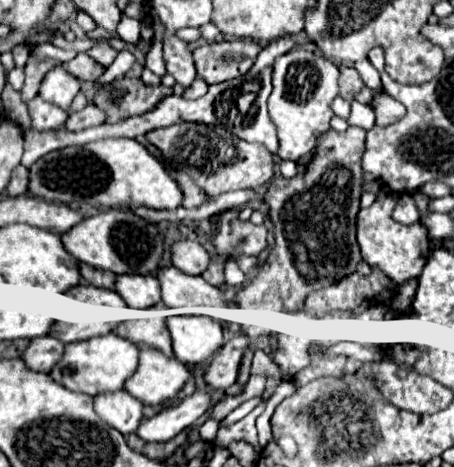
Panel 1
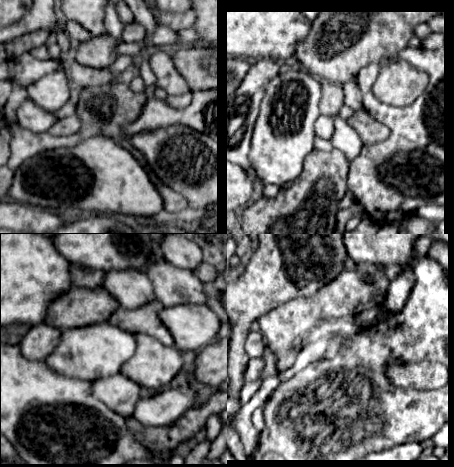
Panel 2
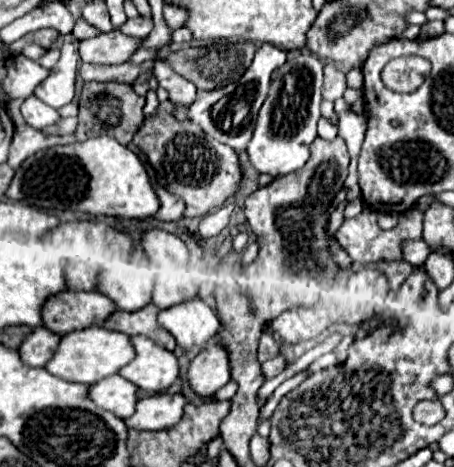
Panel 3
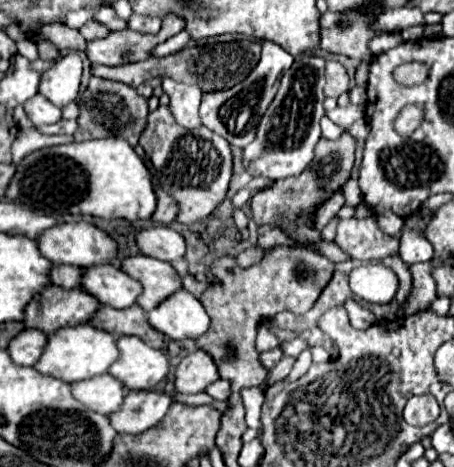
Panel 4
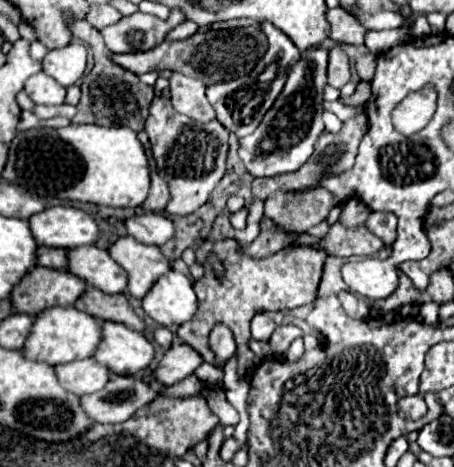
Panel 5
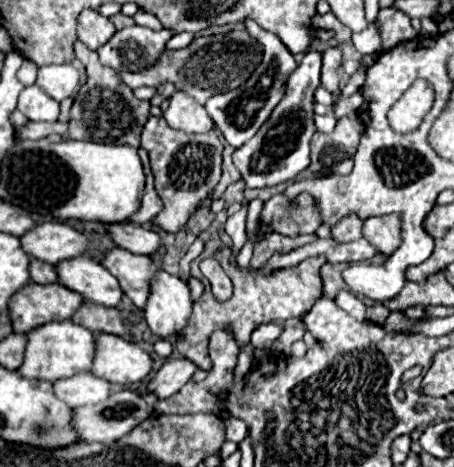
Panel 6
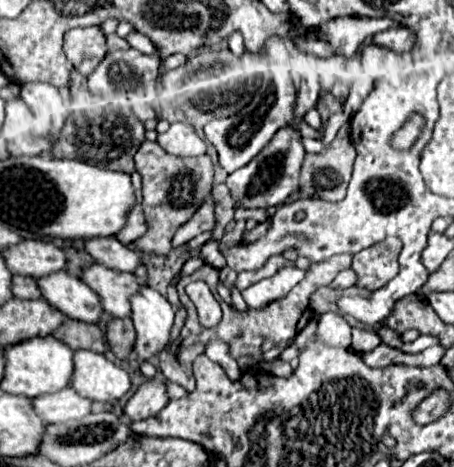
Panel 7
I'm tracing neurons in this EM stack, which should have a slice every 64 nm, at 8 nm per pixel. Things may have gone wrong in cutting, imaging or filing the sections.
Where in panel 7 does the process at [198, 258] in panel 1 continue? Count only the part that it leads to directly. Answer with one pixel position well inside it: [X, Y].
[109, 252]

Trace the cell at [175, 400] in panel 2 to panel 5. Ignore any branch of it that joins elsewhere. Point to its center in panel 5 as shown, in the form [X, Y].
[123, 399]

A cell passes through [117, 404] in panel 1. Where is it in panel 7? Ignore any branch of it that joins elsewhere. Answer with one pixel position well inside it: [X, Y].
[66, 406]

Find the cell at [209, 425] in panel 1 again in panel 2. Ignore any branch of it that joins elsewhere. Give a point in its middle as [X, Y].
[213, 428]

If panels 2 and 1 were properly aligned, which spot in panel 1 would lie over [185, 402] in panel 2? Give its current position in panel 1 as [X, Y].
[183, 417]

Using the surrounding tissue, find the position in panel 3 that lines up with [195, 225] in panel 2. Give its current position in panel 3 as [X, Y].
[200, 225]

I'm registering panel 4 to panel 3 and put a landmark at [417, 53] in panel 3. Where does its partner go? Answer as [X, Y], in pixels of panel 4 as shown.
[422, 54]

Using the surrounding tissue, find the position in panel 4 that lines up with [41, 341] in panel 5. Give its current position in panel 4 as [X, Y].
[47, 358]

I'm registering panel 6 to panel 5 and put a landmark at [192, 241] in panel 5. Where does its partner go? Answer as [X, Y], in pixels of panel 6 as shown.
[194, 252]

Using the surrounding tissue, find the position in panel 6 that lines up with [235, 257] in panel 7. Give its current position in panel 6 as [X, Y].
[243, 233]

